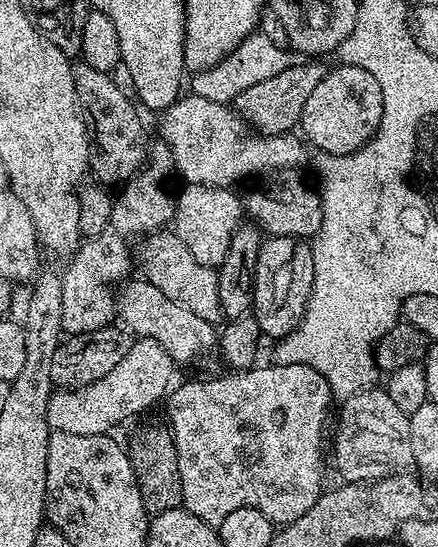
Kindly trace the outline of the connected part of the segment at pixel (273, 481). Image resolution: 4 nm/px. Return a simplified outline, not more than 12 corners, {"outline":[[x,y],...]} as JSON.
{"outline":[[253,365],[166,398],[183,509],[306,516],[332,389]]}

